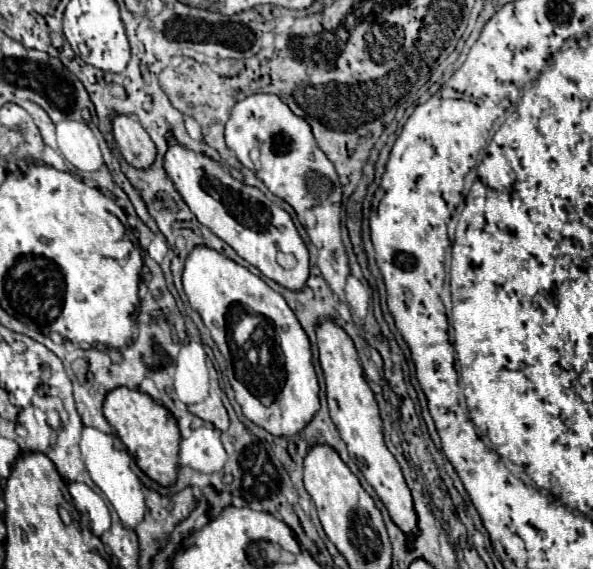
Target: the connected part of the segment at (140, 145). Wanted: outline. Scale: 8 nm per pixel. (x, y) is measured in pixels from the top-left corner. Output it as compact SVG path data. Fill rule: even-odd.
M126 114L112 116L112 134L114 140L126 158L128 164L134 168L148 168L156 158L156 146L148 138L148 132L140 126L138 120Z

